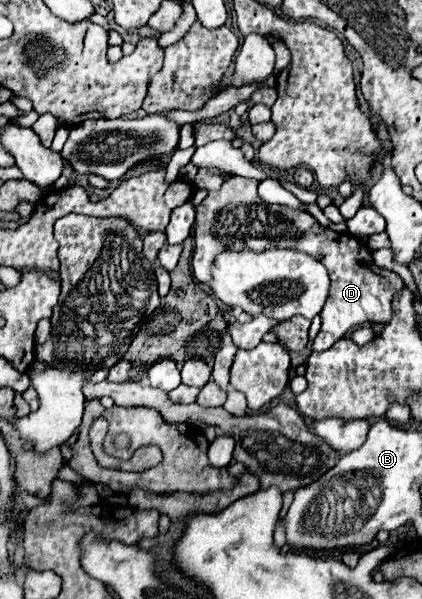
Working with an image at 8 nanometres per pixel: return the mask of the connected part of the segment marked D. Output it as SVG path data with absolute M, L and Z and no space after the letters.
M228 177L218 191L208 191L206 199L196 207L194 223L194 255L192 255L192 275L200 283L210 281L210 267L216 253L222 249L274 249L296 247L302 253L318 259L330 275L330 293L322 309L322 329L312 341L312 351L330 349L338 339L346 337L356 325L366 321L382 323L392 317L392 297L402 289L404 281L386 269L380 269L372 261L372 253L366 245L352 235L338 235L324 229L310 213L300 209L290 209L284 205L264 203L256 189L254 179Z

